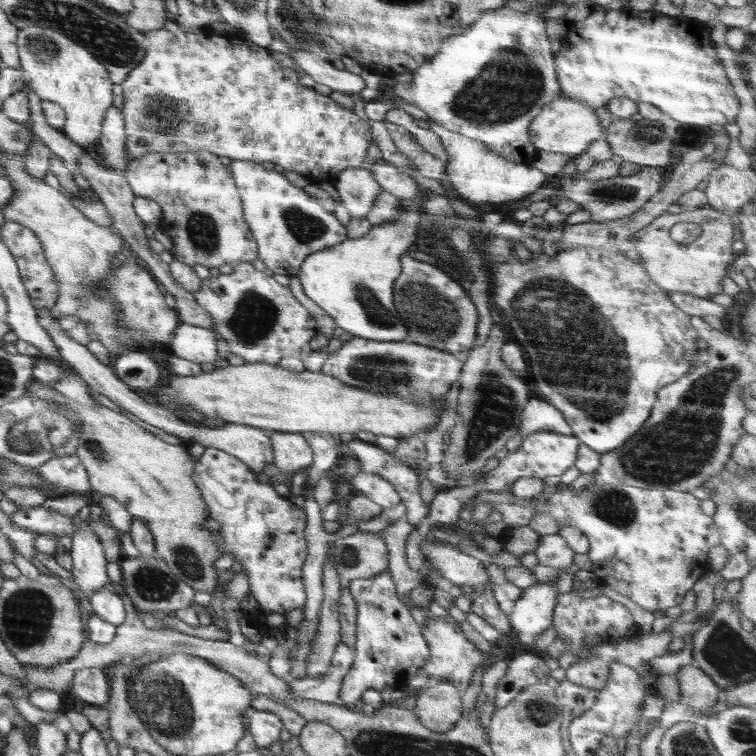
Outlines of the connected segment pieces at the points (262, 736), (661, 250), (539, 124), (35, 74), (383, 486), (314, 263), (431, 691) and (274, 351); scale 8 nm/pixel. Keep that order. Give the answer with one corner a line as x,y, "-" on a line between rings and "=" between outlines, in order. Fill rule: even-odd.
257,709
250,711
247,725
257,748
262,750
279,742
280,733
285,730
280,717
272,712
=
702,206
678,214
661,214
630,238
634,243
632,248
640,256
639,263
654,284
668,292
678,291
707,298
723,292
720,282
726,276
727,266
736,257
732,250
735,223
736,220
727,214
710,206
-
684,221
694,222
702,227
702,234
694,242
685,245
677,243
666,234
674,224
=
559,93
550,104
541,108
541,113
533,118
529,128
530,142
538,151
548,151
575,156
582,154
595,140
602,138
602,128
595,113
596,108
582,104
575,98
=
35,24
17,33
17,51
21,69
28,76
27,84
42,100
59,104
66,113
62,132
86,149
99,140
102,121
112,105
112,84
109,72
83,46
78,46
60,32
=
359,472
351,476
349,483
357,494
367,496
382,509
394,508
401,502
394,487
379,474
=
421,188
413,199
401,199
401,209
395,221
373,225
360,238
347,238
340,244
314,252
304,259
297,274
302,290
312,302
316,302
334,319
336,326
351,332
356,337
370,338
371,341
411,342
408,328
393,303
393,286
401,273
401,258
405,252
416,246
416,232
421,221
420,215
423,213
422,206
424,206
427,190
429,189
=
450,681
440,682
434,687
427,686
423,693
418,695
414,712
427,729
440,732
450,730
462,716
462,693
463,691
458,690
=
250,262
235,264
234,271
230,274
217,273
205,278
200,290
193,292
193,297
213,318
213,330
226,343
229,352
241,356
246,363
264,361
270,365
278,365
284,357
298,357
302,361
313,351
309,342
319,332
316,321
292,295
289,285
284,286
278,283
274,277
255,269

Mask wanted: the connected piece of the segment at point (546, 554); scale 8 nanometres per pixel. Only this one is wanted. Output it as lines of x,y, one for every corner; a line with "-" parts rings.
558,533
541,536
534,554
540,564
552,568
567,568
576,557
576,553

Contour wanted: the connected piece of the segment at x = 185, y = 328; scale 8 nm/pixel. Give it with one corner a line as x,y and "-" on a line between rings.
182,323
167,342
170,352
190,362
220,364
217,338
210,329

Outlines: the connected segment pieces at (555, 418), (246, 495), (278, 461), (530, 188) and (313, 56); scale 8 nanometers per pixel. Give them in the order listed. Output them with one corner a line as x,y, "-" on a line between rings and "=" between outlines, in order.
530,397
522,409
518,432
524,438
540,431
573,436
570,425
552,404
545,402
541,397
=
208,447
204,454
196,459
191,477
201,492
202,500
208,505
208,519
220,524
217,534
223,541
219,550
223,554
230,552
234,555
235,562
242,564
241,570
247,580
246,588
262,610
275,613
284,610
286,616
294,608
304,608
307,599
302,578
302,567
307,555
307,540
304,534
306,514
296,508
288,498
281,497
271,484
260,482
256,475
257,473
240,459
218,448
=
274,431
270,433
270,441
272,441
272,451
274,451
272,463
280,473
294,474
312,464
314,458
312,449
308,447
302,434
=
430,118
429,128
438,137
447,154
447,176
453,184
454,195
470,204
494,204
519,201
536,192
550,178
530,165
518,164
494,152
487,144
452,132
=
273,39
268,46
269,51
286,54
294,60
298,68
302,68
305,74
312,76
314,82
325,84
333,91
352,95
360,93
366,88
364,80
358,74
352,74
349,70
340,70
334,67
332,61
320,58
316,53
305,50
291,49
280,39

